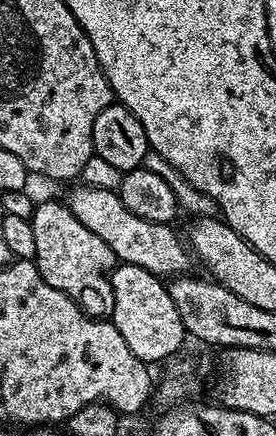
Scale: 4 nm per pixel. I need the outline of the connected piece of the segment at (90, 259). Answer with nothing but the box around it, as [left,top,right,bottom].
[29,199,116,316]

